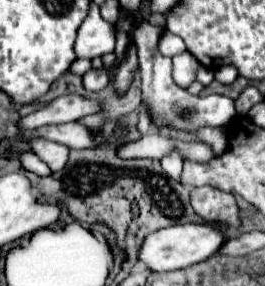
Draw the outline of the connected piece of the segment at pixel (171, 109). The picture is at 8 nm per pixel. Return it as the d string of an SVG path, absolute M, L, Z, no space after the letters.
M142 22L134 32L134 44L138 46L138 68L142 74L142 102L152 114L152 122L160 128L174 126L182 130L196 130L202 126L226 126L234 116L234 100L220 94L192 96L172 80L172 60L158 52L158 40L164 34L164 26L152 26Z

